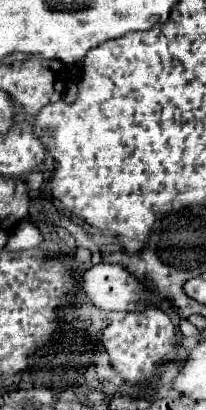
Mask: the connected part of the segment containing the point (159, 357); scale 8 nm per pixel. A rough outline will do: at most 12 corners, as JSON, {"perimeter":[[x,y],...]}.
{"perimeter":[[160,308],[128,312],[102,330],[126,384],[156,374],[176,350]]}

